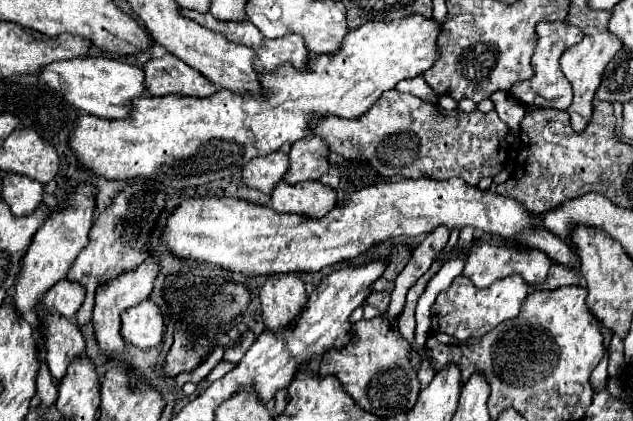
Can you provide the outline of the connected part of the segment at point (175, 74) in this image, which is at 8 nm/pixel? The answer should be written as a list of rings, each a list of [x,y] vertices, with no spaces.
[[[172,54],[162,58],[152,58],[144,64],[146,72],[146,90],[150,96],[168,96],[182,94],[194,98],[206,98],[216,92],[216,86],[206,80],[198,70],[184,64]]]

